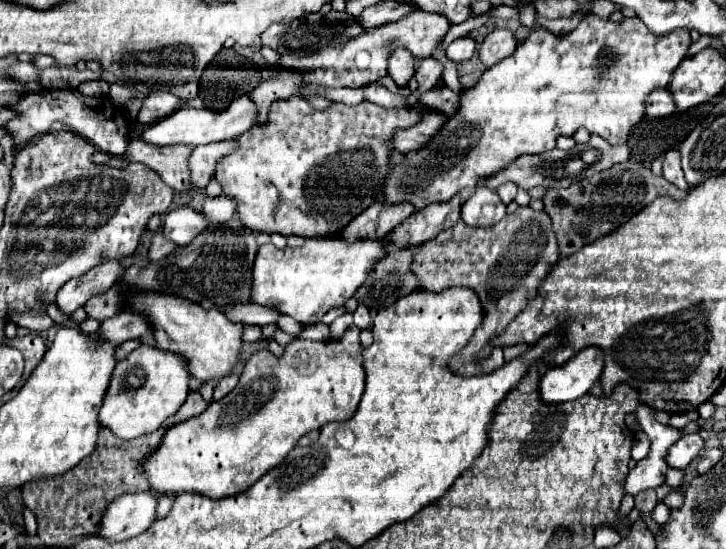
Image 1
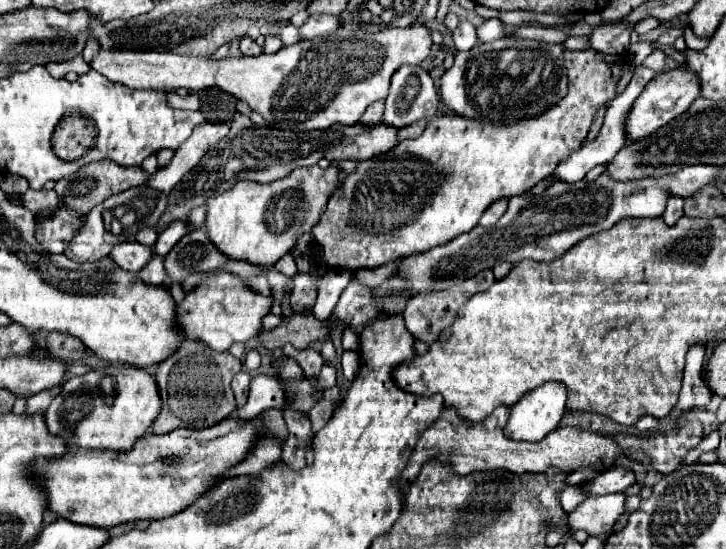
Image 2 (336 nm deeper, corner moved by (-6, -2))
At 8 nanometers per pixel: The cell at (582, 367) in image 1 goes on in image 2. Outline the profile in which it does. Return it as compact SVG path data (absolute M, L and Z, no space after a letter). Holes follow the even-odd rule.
M548 382L534 388L528 396L512 406L506 436L512 440L538 442L556 430L566 412L568 392L562 382Z

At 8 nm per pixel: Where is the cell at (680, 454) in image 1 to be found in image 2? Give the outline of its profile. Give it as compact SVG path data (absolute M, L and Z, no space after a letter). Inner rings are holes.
M610 468L596 476L594 480L584 484L584 490L588 494L614 494L614 492L624 492L628 486L636 482L636 474L628 468Z

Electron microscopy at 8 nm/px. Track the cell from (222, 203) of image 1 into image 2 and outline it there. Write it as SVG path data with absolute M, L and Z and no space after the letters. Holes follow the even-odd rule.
M176 220L172 224L168 224L164 230L160 230L160 236L154 244L156 248L156 256L166 256L170 252L170 248L186 234L192 232L192 226L186 220Z

